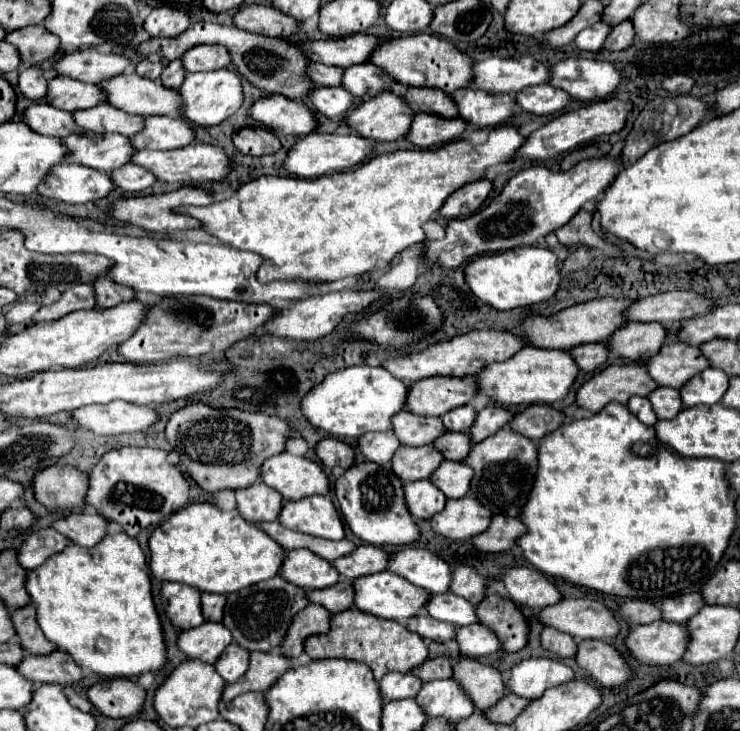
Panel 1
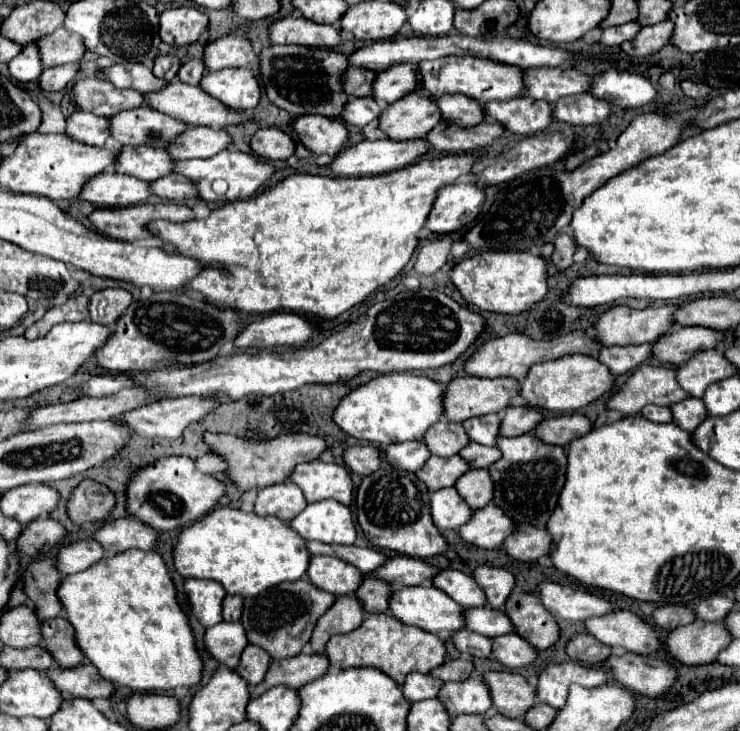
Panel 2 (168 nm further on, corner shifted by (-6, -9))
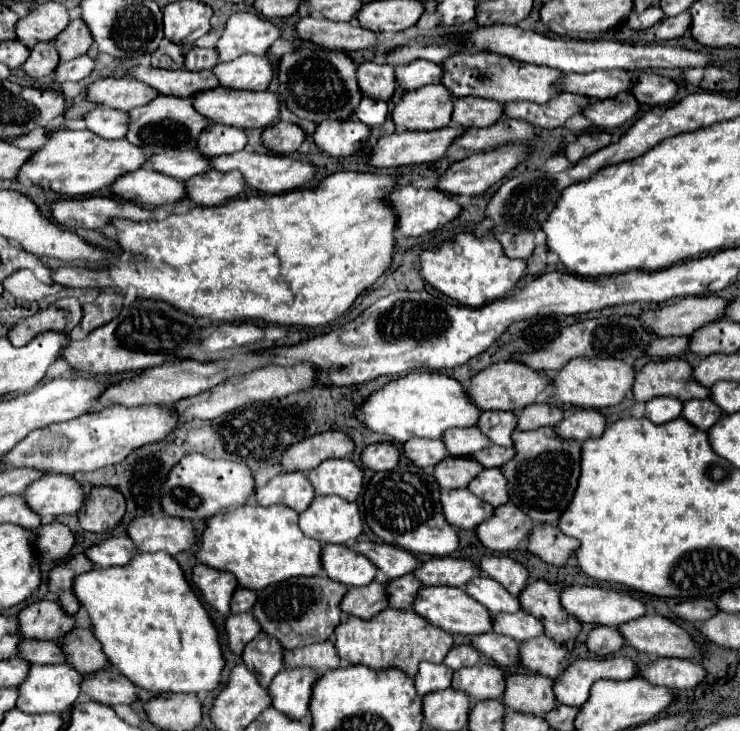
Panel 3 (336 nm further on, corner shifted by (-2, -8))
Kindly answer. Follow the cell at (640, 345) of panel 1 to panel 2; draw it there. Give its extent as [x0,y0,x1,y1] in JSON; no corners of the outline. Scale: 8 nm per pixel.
[652,327,722,365]

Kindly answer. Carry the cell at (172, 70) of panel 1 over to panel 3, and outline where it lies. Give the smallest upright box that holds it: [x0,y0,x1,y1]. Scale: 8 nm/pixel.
[186,46,218,72]

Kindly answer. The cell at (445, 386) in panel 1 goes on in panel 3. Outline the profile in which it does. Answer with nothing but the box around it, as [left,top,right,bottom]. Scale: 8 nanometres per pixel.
[468,360,552,412]

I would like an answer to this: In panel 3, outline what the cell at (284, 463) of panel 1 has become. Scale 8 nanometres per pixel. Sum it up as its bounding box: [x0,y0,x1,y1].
[308,458,364,502]

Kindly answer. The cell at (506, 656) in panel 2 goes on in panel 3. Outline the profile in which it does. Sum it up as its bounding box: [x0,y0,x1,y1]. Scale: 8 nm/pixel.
[520,636,570,678]

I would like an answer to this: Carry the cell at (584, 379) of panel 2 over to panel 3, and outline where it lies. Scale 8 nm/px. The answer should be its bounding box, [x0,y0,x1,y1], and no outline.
[552,358,636,408]

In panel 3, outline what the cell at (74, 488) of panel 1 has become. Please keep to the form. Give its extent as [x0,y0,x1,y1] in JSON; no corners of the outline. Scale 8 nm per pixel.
[78,486,126,534]

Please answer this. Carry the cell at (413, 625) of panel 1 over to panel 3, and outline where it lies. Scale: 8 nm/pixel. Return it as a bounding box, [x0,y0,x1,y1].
[472,632,522,666]

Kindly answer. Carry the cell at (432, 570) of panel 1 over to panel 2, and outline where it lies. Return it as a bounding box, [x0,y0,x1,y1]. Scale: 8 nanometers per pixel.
[430,569,486,607]

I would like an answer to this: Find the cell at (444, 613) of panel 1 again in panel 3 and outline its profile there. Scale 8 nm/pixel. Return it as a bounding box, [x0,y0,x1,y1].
[492,612,544,640]

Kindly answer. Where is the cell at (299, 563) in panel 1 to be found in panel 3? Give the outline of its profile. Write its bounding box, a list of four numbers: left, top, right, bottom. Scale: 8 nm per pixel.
[322,544,378,586]

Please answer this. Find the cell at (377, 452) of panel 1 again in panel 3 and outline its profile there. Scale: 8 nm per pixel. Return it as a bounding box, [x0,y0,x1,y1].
[404,438,450,468]

